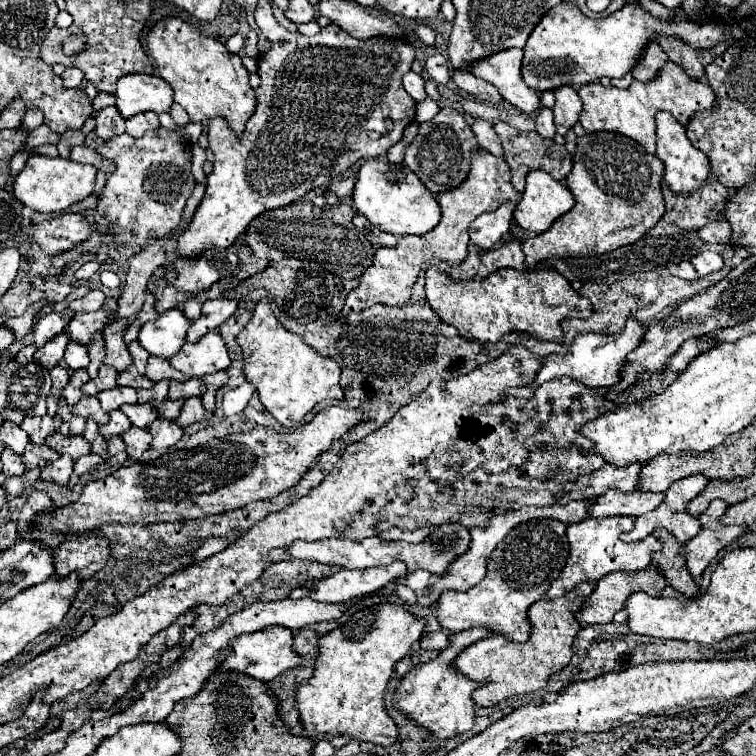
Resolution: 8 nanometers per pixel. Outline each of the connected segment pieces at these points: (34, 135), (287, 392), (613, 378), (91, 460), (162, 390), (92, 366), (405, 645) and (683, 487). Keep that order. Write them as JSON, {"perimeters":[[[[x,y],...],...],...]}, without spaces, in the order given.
{"perimeters":[[[[39,126],[39,128],[35,128],[33,132],[29,132],[23,150],[25,150],[25,152],[31,152],[31,150],[35,150],[37,146],[43,146],[43,144],[57,144],[57,142],[59,142],[59,134],[51,132],[47,126]]],[[[261,298],[253,318],[237,334],[237,344],[243,350],[245,376],[257,386],[263,406],[271,416],[287,428],[295,428],[303,422],[305,414],[311,412],[315,404],[325,398],[343,400],[343,390],[339,384],[341,368],[335,358],[321,356],[313,346],[309,346],[299,334],[289,332],[273,314],[269,298]]],[[[633,316],[627,318],[625,330],[619,332],[619,334],[597,334],[597,332],[579,334],[579,336],[575,336],[569,352],[565,356],[551,354],[551,356],[543,358],[543,368],[539,370],[539,376],[533,380],[531,386],[511,388],[509,394],[519,396],[519,398],[531,398],[533,390],[537,386],[541,386],[543,382],[553,380],[557,376],[569,376],[573,380],[581,380],[587,386],[615,386],[623,376],[623,368],[627,366],[627,354],[633,352],[643,342],[643,336],[645,336],[643,322],[633,318]]],[[[87,454],[87,456],[83,456],[83,458],[79,458],[77,462],[75,462],[75,470],[73,470],[73,478],[79,478],[81,474],[85,474],[87,470],[91,470],[91,468],[95,468],[99,462],[103,462],[103,458],[101,456],[97,456],[97,454]]],[[[161,380],[151,390],[139,390],[137,392],[139,402],[163,402],[167,398],[167,388],[169,388],[169,382]]],[[[95,332],[95,338],[89,342],[89,366],[87,366],[87,372],[91,378],[95,378],[99,366],[103,364],[103,358],[105,358],[105,346],[103,346],[103,334],[101,332]]],[[[383,602],[383,604],[367,606],[359,612],[355,612],[347,624],[321,636],[321,640],[319,640],[321,656],[315,662],[315,674],[313,674],[313,678],[309,678],[297,686],[299,714],[301,714],[301,722],[307,726],[307,730],[327,732],[327,734],[347,734],[357,740],[373,742],[379,746],[391,746],[397,740],[399,728],[385,710],[383,694],[387,692],[387,684],[391,680],[395,664],[403,656],[409,654],[411,646],[421,638],[425,626],[427,626],[425,618],[417,618],[415,614],[411,614],[407,610],[407,606]]],[[[693,474],[693,476],[681,478],[679,482],[671,484],[671,486],[667,488],[667,492],[665,492],[665,500],[663,500],[653,512],[647,512],[647,514],[639,516],[637,522],[635,522],[635,528],[633,528],[631,532],[623,534],[621,538],[623,538],[625,542],[635,542],[635,540],[643,540],[645,536],[649,536],[655,528],[667,528],[679,542],[691,540],[695,534],[699,534],[699,530],[701,530],[701,520],[699,520],[699,516],[693,516],[693,514],[687,512],[687,504],[689,504],[699,492],[703,492],[703,488],[705,488],[707,484],[709,484],[709,478],[703,476],[703,474]]]]}

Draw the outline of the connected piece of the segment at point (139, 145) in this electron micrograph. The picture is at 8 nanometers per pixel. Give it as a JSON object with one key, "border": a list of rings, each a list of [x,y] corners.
{"border":[[[155,128],[141,138],[129,134],[113,136],[95,148],[117,168],[107,174],[103,194],[95,208],[95,230],[113,242],[145,246],[151,238],[161,238],[175,230],[183,218],[183,208],[195,182],[191,176],[191,142],[175,130]]]}

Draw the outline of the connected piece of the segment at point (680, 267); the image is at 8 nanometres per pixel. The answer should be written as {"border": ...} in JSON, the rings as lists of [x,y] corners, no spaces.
{"border":[[[679,262],[679,264],[671,264],[671,266],[669,266],[669,272],[671,272],[673,276],[685,278],[685,280],[695,280],[695,278],[699,278],[699,274],[697,274],[697,270],[693,268],[693,264],[691,264],[691,262]]]}

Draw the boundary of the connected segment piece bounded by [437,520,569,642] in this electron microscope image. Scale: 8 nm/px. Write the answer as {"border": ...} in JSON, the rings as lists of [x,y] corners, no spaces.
{"border":[[[531,520],[525,524],[515,526],[503,542],[495,548],[495,554],[491,554],[491,562],[487,564],[487,576],[479,586],[473,586],[467,592],[443,592],[437,602],[437,618],[439,624],[451,632],[461,632],[473,626],[489,626],[493,632],[503,634],[515,642],[525,642],[531,634],[531,622],[529,622],[529,606],[541,598],[545,598],[545,592],[549,590],[551,582],[559,578],[561,570],[565,568],[569,558],[569,542],[565,536],[565,524],[559,520]]]}

